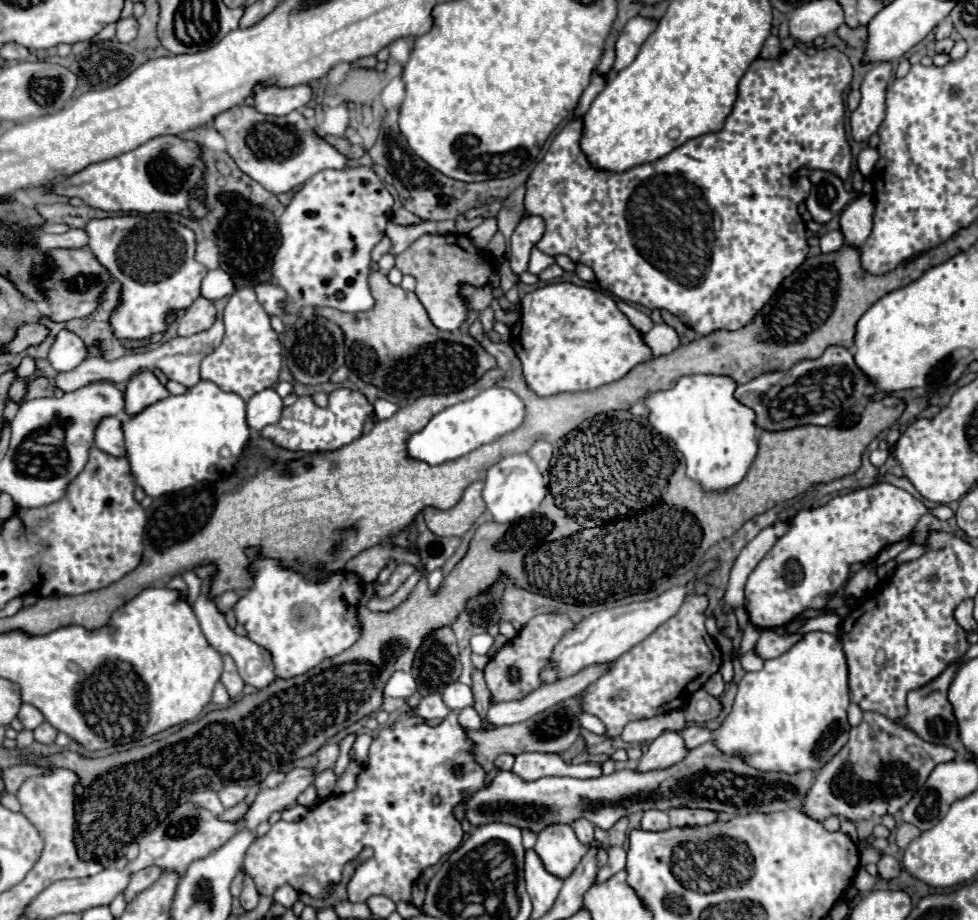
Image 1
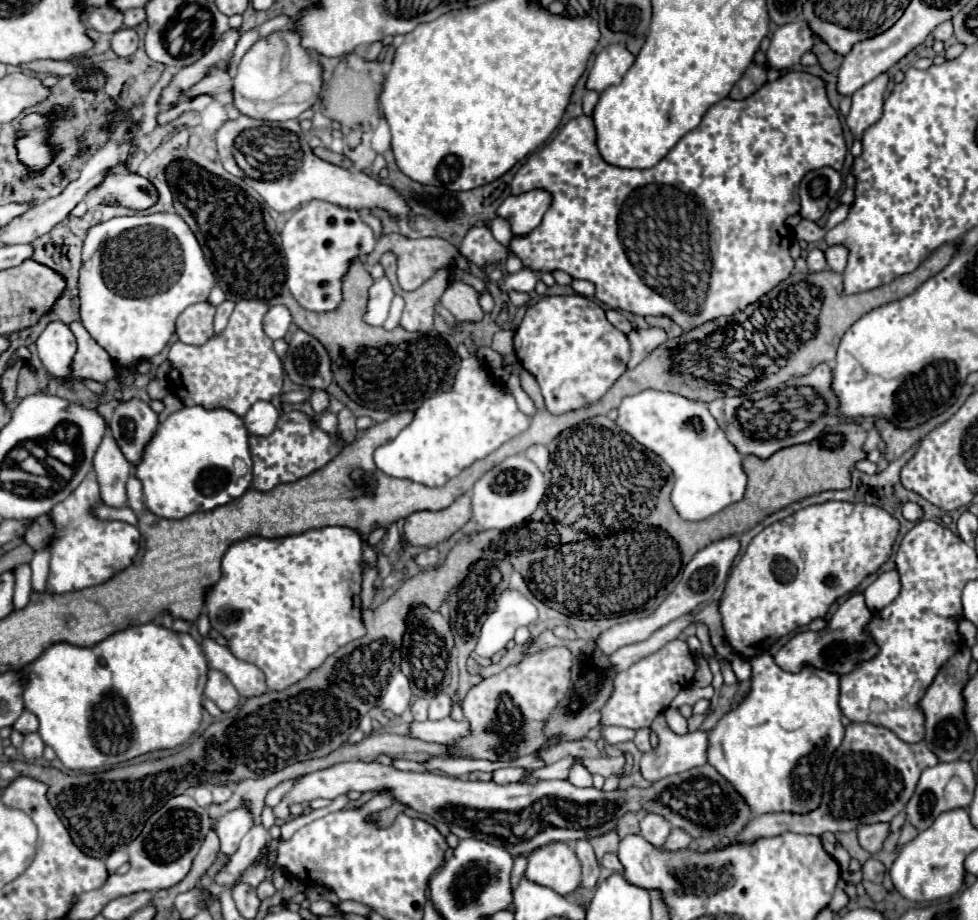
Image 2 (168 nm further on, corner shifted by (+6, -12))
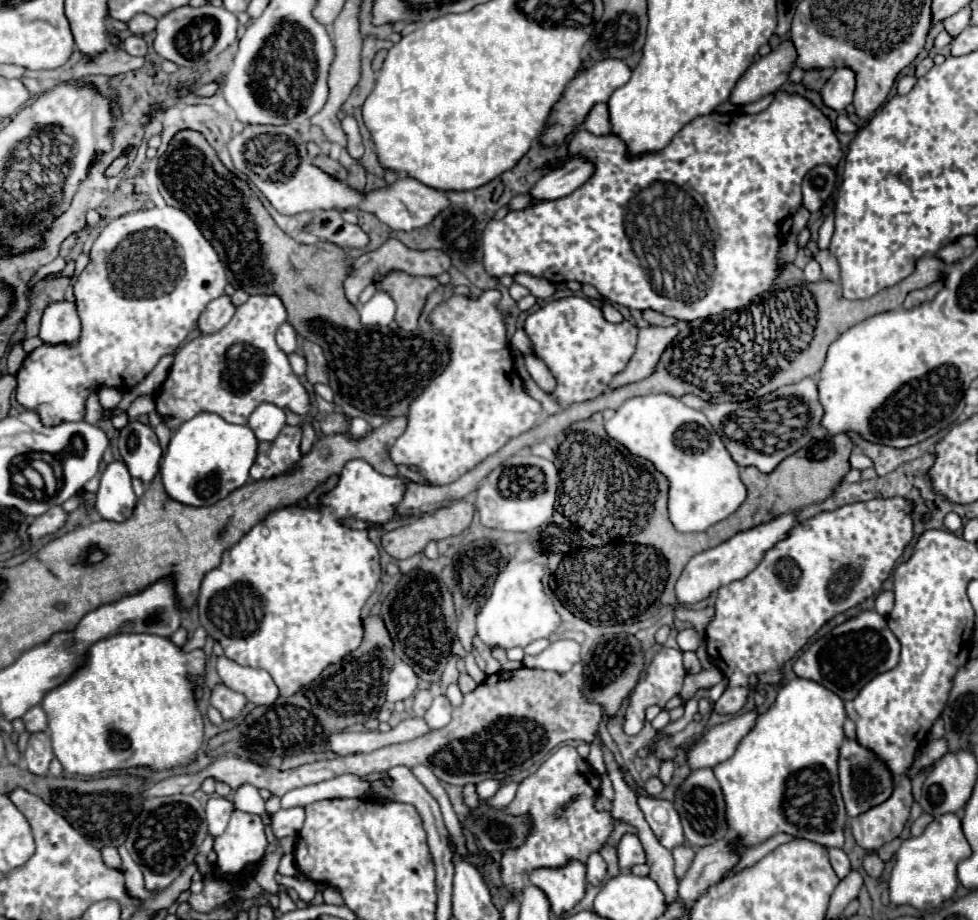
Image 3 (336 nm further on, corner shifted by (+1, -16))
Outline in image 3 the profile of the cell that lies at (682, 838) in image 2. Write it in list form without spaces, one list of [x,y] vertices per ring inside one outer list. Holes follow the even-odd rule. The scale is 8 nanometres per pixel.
[[[681,844],[681,846],[673,848],[671,852],[673,852],[673,858],[675,858],[675,876],[683,878],[683,874],[687,872],[687,868],[689,868],[693,856],[695,856],[695,850],[689,844]]]

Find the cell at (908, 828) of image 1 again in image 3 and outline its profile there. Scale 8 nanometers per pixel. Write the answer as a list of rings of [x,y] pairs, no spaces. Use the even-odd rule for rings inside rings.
[[[923,812],[923,814],[921,814],[921,816],[911,824],[911,834],[913,834],[913,836],[921,836],[921,832],[927,828],[927,824],[929,824],[931,820],[933,820],[933,816]]]

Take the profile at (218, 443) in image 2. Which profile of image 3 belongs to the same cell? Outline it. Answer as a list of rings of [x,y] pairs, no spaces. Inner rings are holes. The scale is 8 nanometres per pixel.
[[[197,414],[181,424],[167,446],[161,462],[165,494],[187,506],[213,506],[229,492],[249,482],[249,470],[257,458],[257,438],[249,426],[229,424],[217,414]]]

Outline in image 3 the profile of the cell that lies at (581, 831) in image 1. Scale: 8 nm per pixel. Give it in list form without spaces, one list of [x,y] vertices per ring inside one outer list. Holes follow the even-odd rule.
[[[593,852],[587,862],[585,862],[585,868],[587,868],[587,882],[591,886],[599,886],[607,874],[607,864],[605,860],[601,858],[599,852]]]

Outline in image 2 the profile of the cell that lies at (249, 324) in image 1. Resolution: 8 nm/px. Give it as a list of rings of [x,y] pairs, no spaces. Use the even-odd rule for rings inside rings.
[[[240,300],[228,320],[228,326],[220,334],[214,334],[206,344],[186,348],[184,342],[174,342],[170,346],[168,362],[172,366],[170,374],[174,374],[170,390],[176,396],[178,372],[184,386],[184,406],[202,406],[206,410],[226,408],[242,418],[254,402],[272,400],[282,392],[282,360],[274,352],[272,340],[262,330],[262,320],[268,308],[270,306],[260,300]]]

